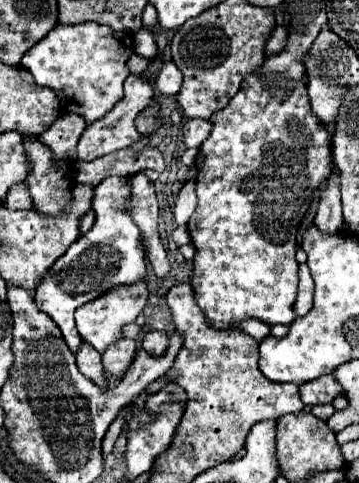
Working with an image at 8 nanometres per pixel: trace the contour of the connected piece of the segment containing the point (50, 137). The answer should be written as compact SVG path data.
M64 113L46 129L46 133L36 135L36 139L54 153L54 165L60 167L62 161L76 159L76 145L84 129L86 123L82 121L82 117Z

